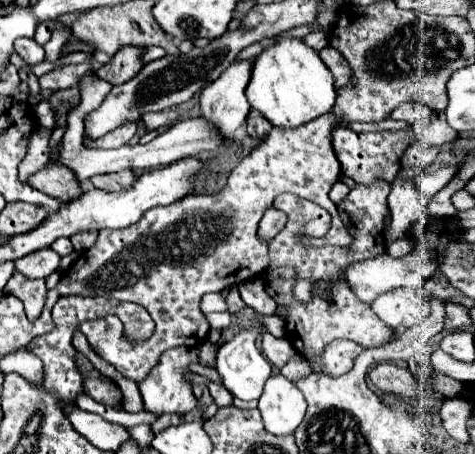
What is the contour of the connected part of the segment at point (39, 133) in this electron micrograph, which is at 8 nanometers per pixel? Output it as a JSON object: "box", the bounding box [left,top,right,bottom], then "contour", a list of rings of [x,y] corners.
{"box":[19,127,53,181],"contour":[[[37,127],[35,133],[31,135],[29,145],[27,145],[27,155],[25,155],[23,163],[19,165],[21,181],[27,181],[27,177],[33,175],[33,171],[39,171],[49,163],[49,157],[47,157],[49,147],[47,147],[47,143],[49,143],[51,133],[53,133],[53,129]]]}

